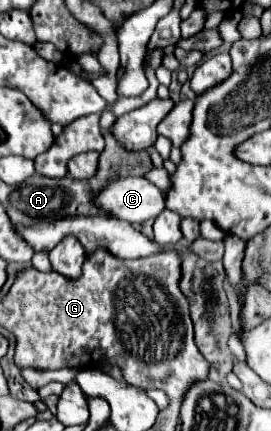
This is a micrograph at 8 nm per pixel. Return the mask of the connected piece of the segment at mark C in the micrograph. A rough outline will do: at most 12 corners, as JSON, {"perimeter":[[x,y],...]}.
{"perimeter":[[147,178],[111,180],[97,196],[101,208],[143,224],[165,208]]}

